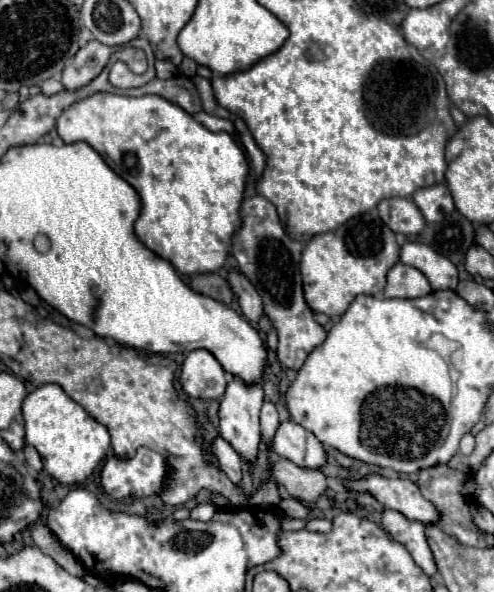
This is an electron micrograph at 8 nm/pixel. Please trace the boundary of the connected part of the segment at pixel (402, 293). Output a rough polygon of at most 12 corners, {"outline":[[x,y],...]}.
{"outline":[[401,261],[389,271],[385,297],[431,293],[427,277]]}

